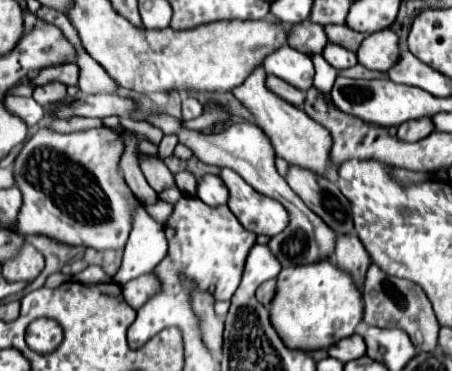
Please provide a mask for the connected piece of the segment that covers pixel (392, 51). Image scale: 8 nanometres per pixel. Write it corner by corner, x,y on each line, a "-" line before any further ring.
388,28
368,34
360,44
356,56
358,56
358,62
362,62
366,68
386,72
390,66
398,62
398,56
400,56
398,36

